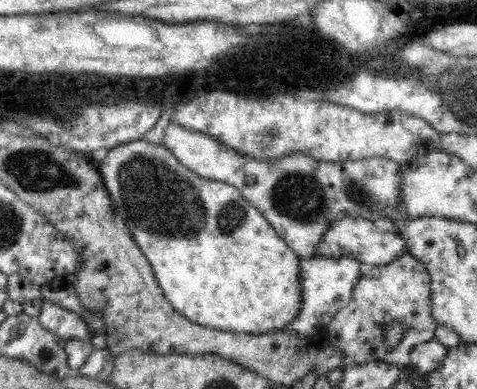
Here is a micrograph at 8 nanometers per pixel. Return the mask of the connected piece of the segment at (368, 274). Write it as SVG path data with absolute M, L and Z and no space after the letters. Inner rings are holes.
M411 254L396 257L385 265L361 263L361 277L357 281L352 298L326 328L329 344L344 356L344 367L373 361L394 364L398 368L411 365L412 349L434 339L438 327L429 310L432 280L424 263ZM396 321L402 322L402 342L394 348L386 348L383 332Z

